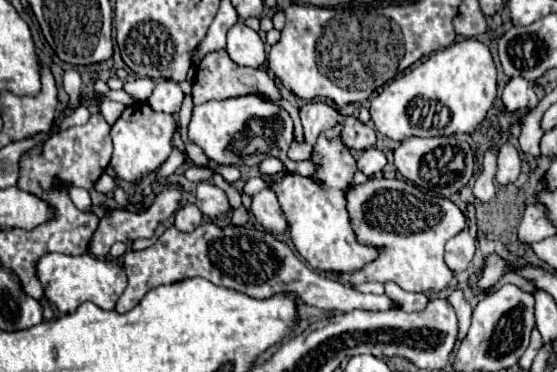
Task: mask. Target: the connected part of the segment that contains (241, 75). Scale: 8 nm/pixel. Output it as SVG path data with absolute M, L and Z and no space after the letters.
M225 50L211 52L197 66L197 74L195 74L195 82L193 82L193 102L195 104L205 104L209 100L225 100L225 98L243 96L243 94L249 94L249 92L261 92L261 94L269 96L271 100L277 100L277 104L281 104L293 116L293 120L295 120L295 116L299 118L299 110L291 102L287 102L279 96L279 90L277 90L273 78L267 76L267 72L253 70L253 68L241 68L241 66L233 64L233 60L229 60L229 54Z

